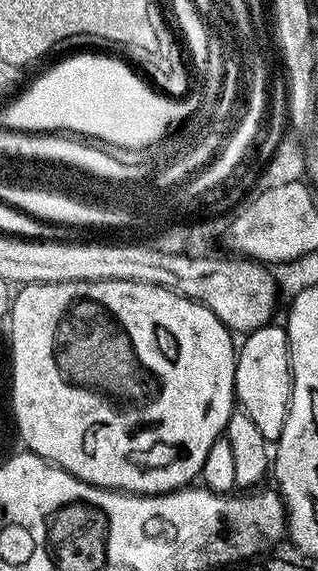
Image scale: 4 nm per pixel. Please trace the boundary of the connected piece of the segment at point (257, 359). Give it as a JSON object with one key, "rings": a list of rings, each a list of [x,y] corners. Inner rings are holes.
{"rings":[[[270,324],[261,326],[258,330],[248,331],[244,338],[245,343],[242,346],[240,343],[237,350],[237,367],[235,368],[233,393],[240,409],[244,410],[247,416],[251,416],[251,421],[259,427],[259,432],[263,432],[263,436],[267,441],[273,444],[281,437],[283,424],[287,422],[289,401],[293,391],[293,369],[289,359],[289,334],[285,331],[284,325]]]}

